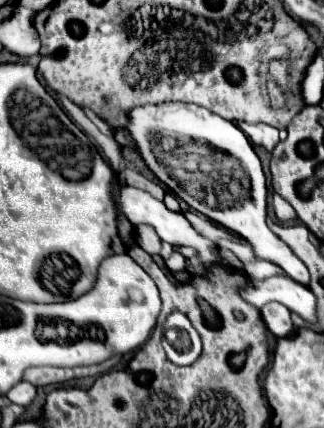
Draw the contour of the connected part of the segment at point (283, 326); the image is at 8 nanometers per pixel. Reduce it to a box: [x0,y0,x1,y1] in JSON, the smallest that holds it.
[261,302,295,338]

